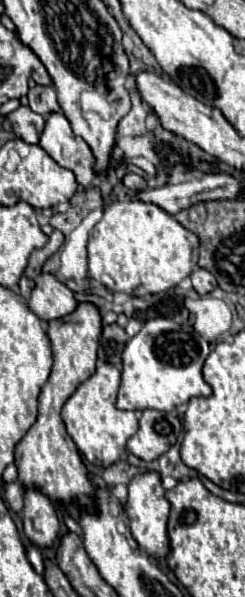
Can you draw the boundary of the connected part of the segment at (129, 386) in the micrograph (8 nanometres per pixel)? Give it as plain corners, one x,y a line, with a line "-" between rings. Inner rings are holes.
157,317
147,321
141,331
131,337
121,353
123,381
119,387
117,409
125,411
173,411
193,397
209,397
211,387
201,375
201,367
209,355
209,343
197,333
183,329
173,319

